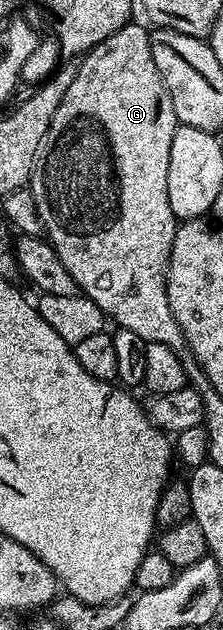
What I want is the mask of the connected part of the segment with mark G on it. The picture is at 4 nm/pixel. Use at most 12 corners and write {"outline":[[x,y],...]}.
{"outline":[[150,33],[81,58],[28,188],[115,326],[182,351]]}

